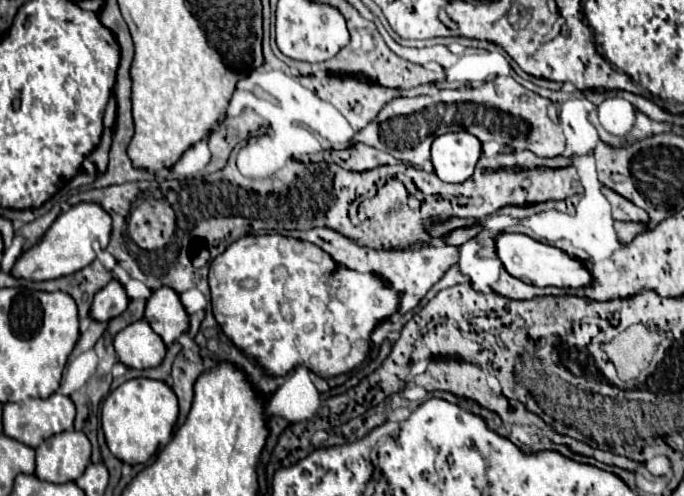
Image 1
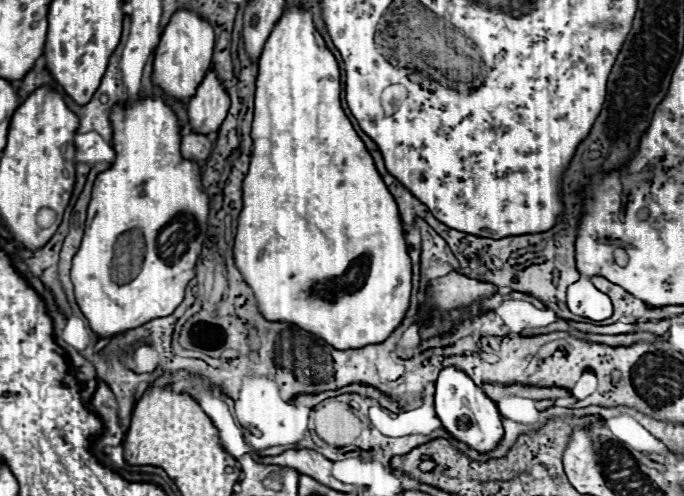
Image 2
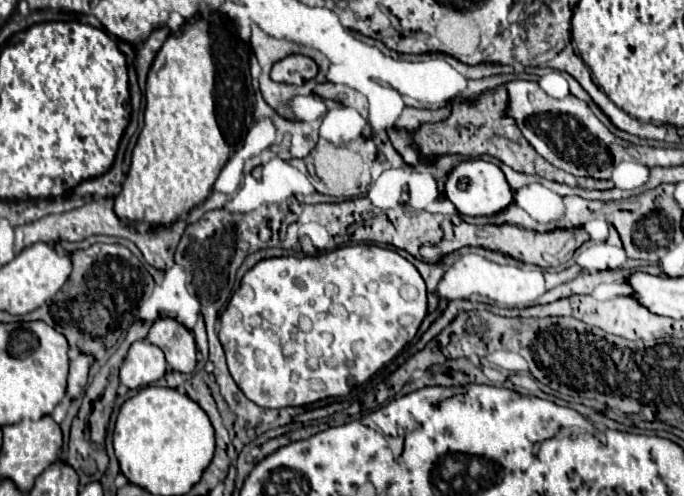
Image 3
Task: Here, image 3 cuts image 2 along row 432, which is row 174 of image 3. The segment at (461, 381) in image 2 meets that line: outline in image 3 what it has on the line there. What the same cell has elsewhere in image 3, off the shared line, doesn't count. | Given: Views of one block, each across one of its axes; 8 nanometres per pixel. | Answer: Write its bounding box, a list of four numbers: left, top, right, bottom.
[446,160,514,216]

